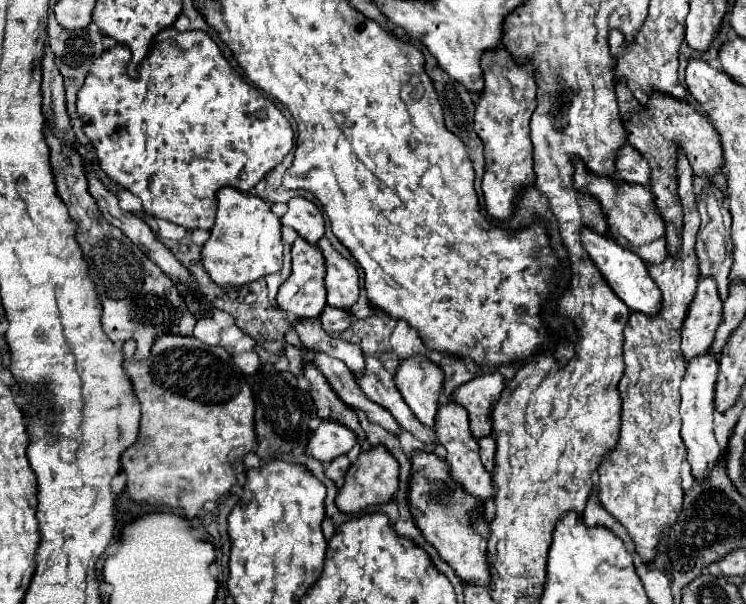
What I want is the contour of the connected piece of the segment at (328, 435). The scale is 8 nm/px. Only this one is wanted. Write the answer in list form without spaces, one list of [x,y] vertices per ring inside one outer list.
[[[320,421],[312,431],[306,451],[318,461],[328,463],[340,455],[346,455],[356,445],[354,433],[346,425],[334,425],[334,421]]]

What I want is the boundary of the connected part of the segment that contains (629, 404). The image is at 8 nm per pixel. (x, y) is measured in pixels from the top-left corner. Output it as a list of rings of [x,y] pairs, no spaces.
[[[678,149],[678,159],[676,159],[676,173],[678,173],[678,197],[680,197],[680,205],[684,211],[684,227],[682,227],[682,249],[678,253],[678,257],[674,259],[672,255],[666,255],[666,259],[660,265],[648,265],[648,271],[654,279],[654,283],[660,287],[662,291],[662,307],[656,315],[644,315],[634,311],[628,319],[628,325],[624,329],[624,375],[618,383],[618,391],[622,395],[622,423],[620,423],[620,435],[618,435],[618,443],[616,447],[606,453],[606,457],[602,459],[598,473],[598,497],[602,507],[618,521],[626,527],[626,531],[630,533],[632,541],[636,543],[636,551],[642,557],[644,563],[648,563],[654,555],[656,555],[656,543],[658,543],[658,535],[662,531],[666,531],[680,513],[682,507],[682,487],[680,487],[680,465],[684,461],[684,441],[680,437],[680,381],[684,375],[684,367],[686,361],[682,357],[680,351],[680,327],[682,321],[686,317],[688,305],[696,293],[696,281],[698,281],[698,263],[696,263],[696,253],[694,253],[694,241],[696,241],[696,233],[700,227],[700,215],[696,211],[696,195],[692,189],[692,177],[694,171],[688,163],[688,159],[684,157],[682,149]]]

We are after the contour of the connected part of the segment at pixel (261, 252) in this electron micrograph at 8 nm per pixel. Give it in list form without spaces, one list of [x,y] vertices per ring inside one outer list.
[[[222,187],[216,195],[218,213],[210,229],[210,239],[202,247],[202,265],[218,285],[252,283],[282,269],[282,223],[258,195]]]

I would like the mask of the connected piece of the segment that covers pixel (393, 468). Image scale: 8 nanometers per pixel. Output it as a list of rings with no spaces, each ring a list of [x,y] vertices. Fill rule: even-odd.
[[[378,445],[378,449],[372,447],[368,451],[362,451],[358,459],[350,465],[344,477],[344,485],[338,491],[336,507],[344,513],[358,513],[364,511],[368,505],[380,505],[390,501],[396,491],[398,491],[398,461],[394,461],[394,457],[390,457],[390,453],[386,453],[386,449]]]

